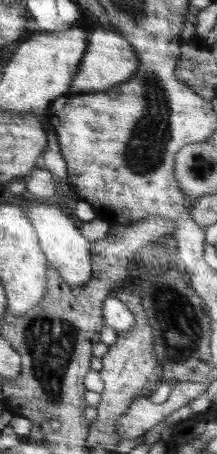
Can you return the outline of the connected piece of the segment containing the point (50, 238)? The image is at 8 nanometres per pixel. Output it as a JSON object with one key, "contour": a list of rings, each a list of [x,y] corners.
{"contour":[[[31,201],[28,205],[24,205],[24,214],[31,220],[32,226],[36,231],[39,247],[42,249],[44,256],[50,264],[50,270],[59,282],[69,284],[70,287],[80,287],[85,282],[88,282],[91,277],[91,254],[90,247],[92,240],[86,239],[79,231],[79,227],[76,226],[71,219],[71,213],[69,209],[62,209],[55,205],[48,205],[46,201],[39,201],[38,205],[32,205]]]}

